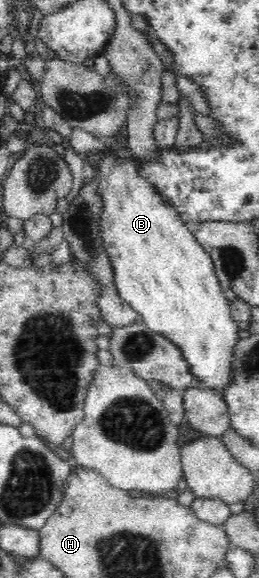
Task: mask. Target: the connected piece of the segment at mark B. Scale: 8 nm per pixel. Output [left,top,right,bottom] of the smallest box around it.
[95,154,239,393]

